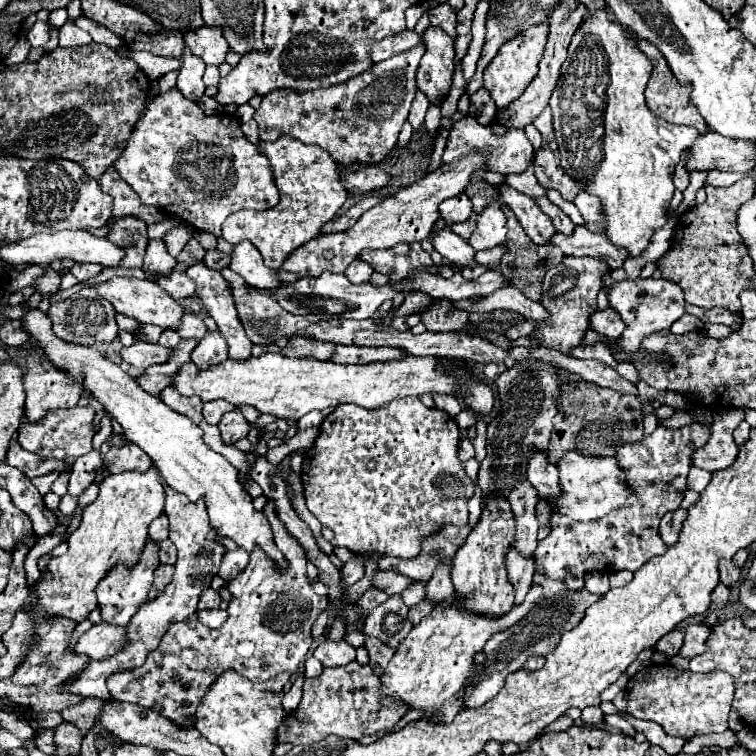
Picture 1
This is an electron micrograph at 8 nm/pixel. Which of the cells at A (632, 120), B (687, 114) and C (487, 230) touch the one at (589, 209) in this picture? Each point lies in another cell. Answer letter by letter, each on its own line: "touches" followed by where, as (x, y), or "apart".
A: touches (602, 208)
B: apart
C: apart

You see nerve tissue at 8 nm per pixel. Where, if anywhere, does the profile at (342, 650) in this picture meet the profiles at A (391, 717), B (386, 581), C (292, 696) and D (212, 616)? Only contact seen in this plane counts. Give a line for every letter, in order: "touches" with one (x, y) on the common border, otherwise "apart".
A: touches (339, 665)
B: apart
C: apart
D: apart

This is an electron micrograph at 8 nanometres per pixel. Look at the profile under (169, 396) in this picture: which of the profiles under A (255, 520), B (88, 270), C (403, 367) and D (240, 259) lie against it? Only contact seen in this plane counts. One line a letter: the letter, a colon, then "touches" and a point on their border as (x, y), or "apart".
A: touches (178, 411)
B: apart
C: touches (187, 395)
D: apart

